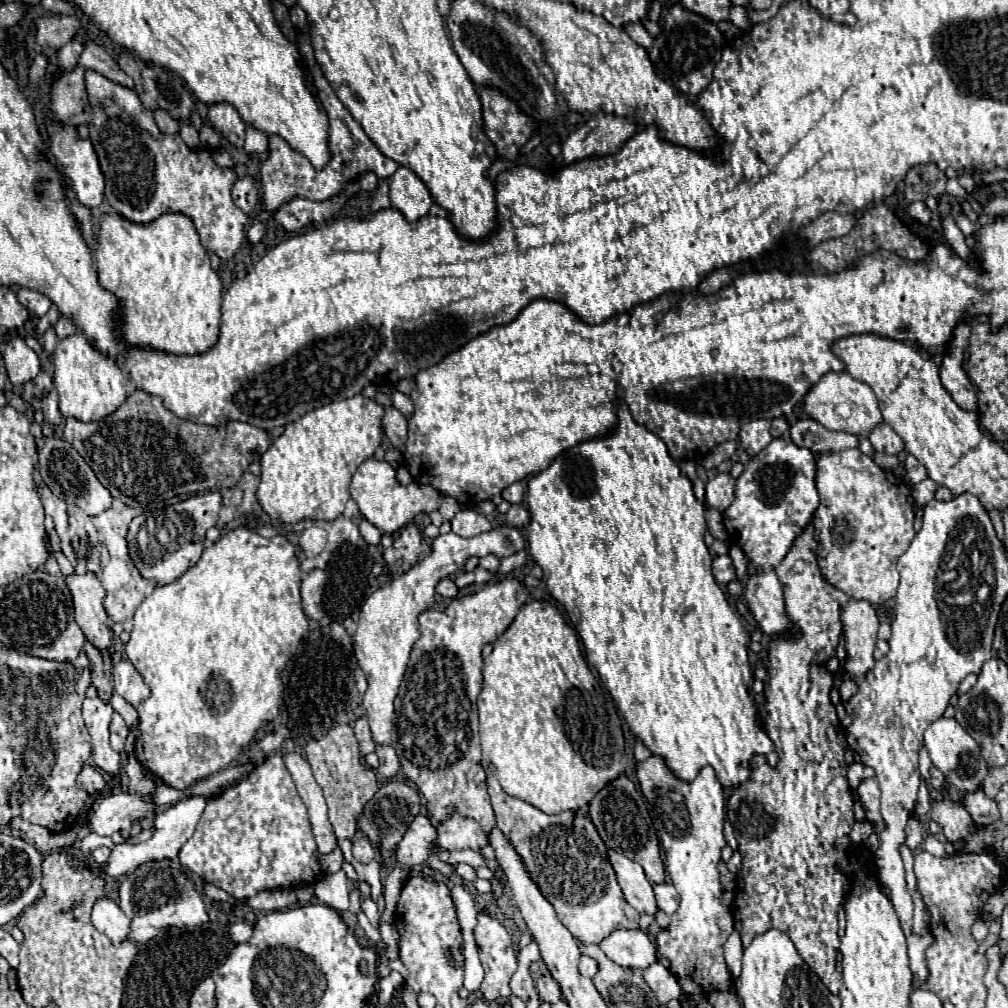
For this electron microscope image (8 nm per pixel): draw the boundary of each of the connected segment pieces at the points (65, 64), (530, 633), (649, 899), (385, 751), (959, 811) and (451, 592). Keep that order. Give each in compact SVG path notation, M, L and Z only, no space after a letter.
M75 40L67 42L63 48L59 48L59 54L57 54L57 60L59 60L59 66L63 70L73 70L77 66L77 60L79 60L79 54L81 54L83 46Z
M533 600L525 604L511 626L493 642L493 652L483 660L483 690L477 698L477 710L479 710L479 736L481 736L481 750L483 750L483 760L493 766L493 774L497 776L501 788L513 796L521 798L523 802L529 802L531 806L539 808L545 814L559 814L565 810L579 810L587 806L593 796L613 778L623 774L623 732L621 732L621 720L615 710L615 702L609 692L605 692L595 676L589 672L585 657L579 648L577 632L563 620L559 610L547 602Z
M609 850L609 862L617 874L617 882L625 894L625 900L641 914L655 914L657 904L653 896L653 886L647 880L643 866L625 858L623 854L617 854L615 850Z
M377 746L375 754L379 756L379 768L377 768L377 772L383 778L393 778L399 772L399 760L397 760L395 750L391 746Z
M931 802L931 818L941 826L941 834L949 842L957 842L969 834L973 818L963 806L953 806L953 802Z
M443 578L439 584L437 584L437 592L443 596L443 598L455 598L457 596L457 586L453 584L451 578Z

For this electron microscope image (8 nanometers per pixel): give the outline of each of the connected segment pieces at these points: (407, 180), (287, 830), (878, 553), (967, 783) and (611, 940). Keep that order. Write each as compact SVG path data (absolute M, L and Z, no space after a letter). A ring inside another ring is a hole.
M399 166L389 182L389 200L407 222L415 222L425 216L433 204L433 198L417 174L405 166Z
M271 754L245 780L209 798L193 836L179 850L179 860L193 874L233 898L253 898L261 890L295 890L323 878L315 856L317 842L305 804L297 796L281 754Z
M857 448L837 454L821 454L817 458L815 484L821 506L813 516L813 538L817 544L815 554L823 578L831 586L843 590L847 596L867 600L873 606L893 598L899 586L897 558L909 548L909 542L915 536L915 502L911 488L893 472L879 468ZM839 516L843 516L855 528L855 542L845 548L835 546L831 532Z
M939 718L935 720L927 730L925 730L925 748L931 756L931 762L935 768L939 768L945 778L949 790L943 792L943 796L951 798L953 802L959 802L963 792L979 790L981 782L987 776L987 762L981 756L979 744L965 732L965 728L955 720L955 718Z
M613 930L613 934L599 942L599 948L609 960L625 968L645 970L657 960L655 944L641 930Z

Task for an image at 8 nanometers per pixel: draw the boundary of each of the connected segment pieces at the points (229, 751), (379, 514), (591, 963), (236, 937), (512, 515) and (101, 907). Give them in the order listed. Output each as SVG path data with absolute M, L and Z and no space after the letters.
M241 526L205 548L201 560L181 578L157 586L139 604L125 654L145 678L151 696L137 708L141 736L135 754L167 786L183 790L227 768L249 746L263 722L278 716L284 690L281 672L307 632L299 588L301 568L295 546L281 534L263 538Z
M367 458L355 472L351 480L351 498L357 502L361 514L375 524L383 532L397 532L405 524L409 524L421 512L433 512L439 508L442 496L433 486L412 481L407 486L401 486L395 478L395 468L377 458Z
M581 956L581 962L579 962L579 972L587 978L593 978L597 974L597 962L589 956Z
M245 922L233 924L233 926L231 926L231 930L229 930L231 940L233 940L235 944L245 944L245 942L249 942L251 932L253 932L253 930L251 930L251 926L249 926L249 924L245 924Z
M513 504L505 514L505 520L515 528L525 528L529 524L529 510L523 504Z
M99 898L93 906L93 924L107 934L113 944L121 944L129 934L129 918L111 898Z

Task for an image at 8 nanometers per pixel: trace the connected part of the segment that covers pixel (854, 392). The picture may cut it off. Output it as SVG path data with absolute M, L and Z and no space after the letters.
M827 372L805 396L803 410L827 430L839 430L855 436L867 436L877 424L883 422L883 414L877 406L877 396L873 390L847 372Z

